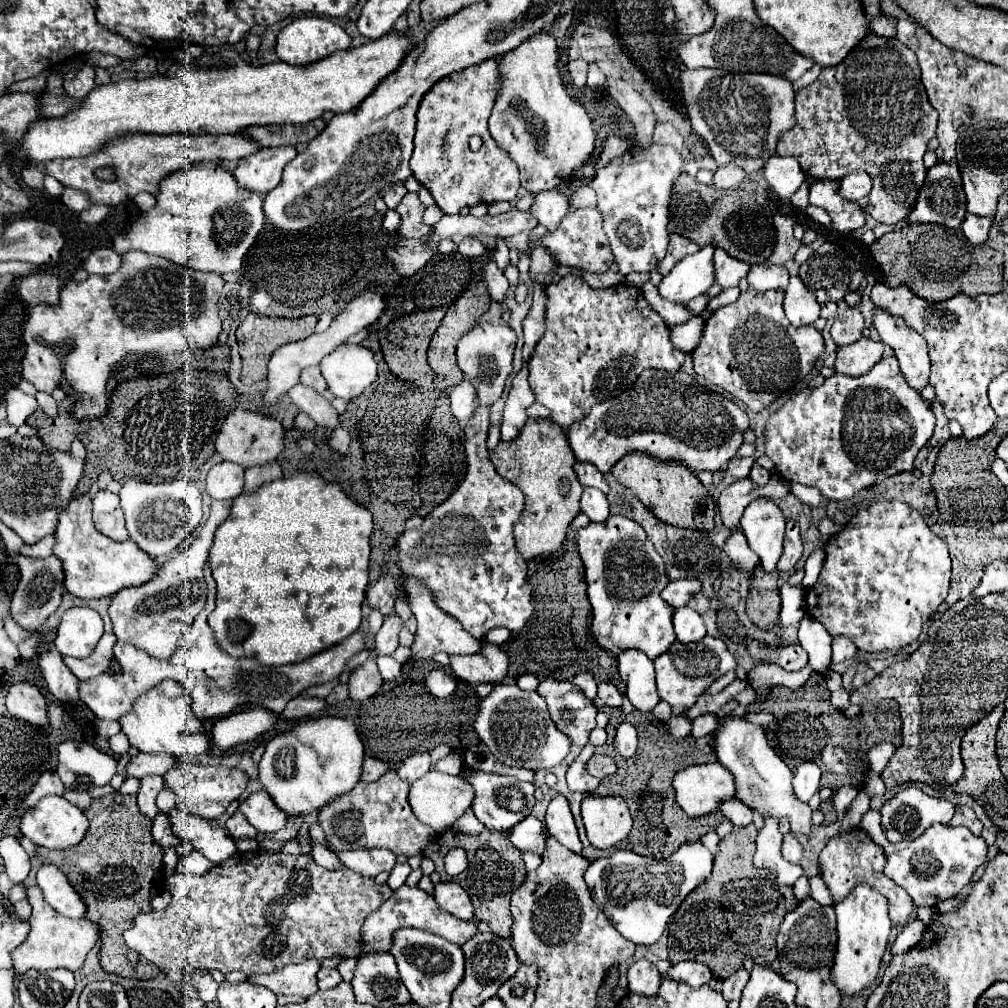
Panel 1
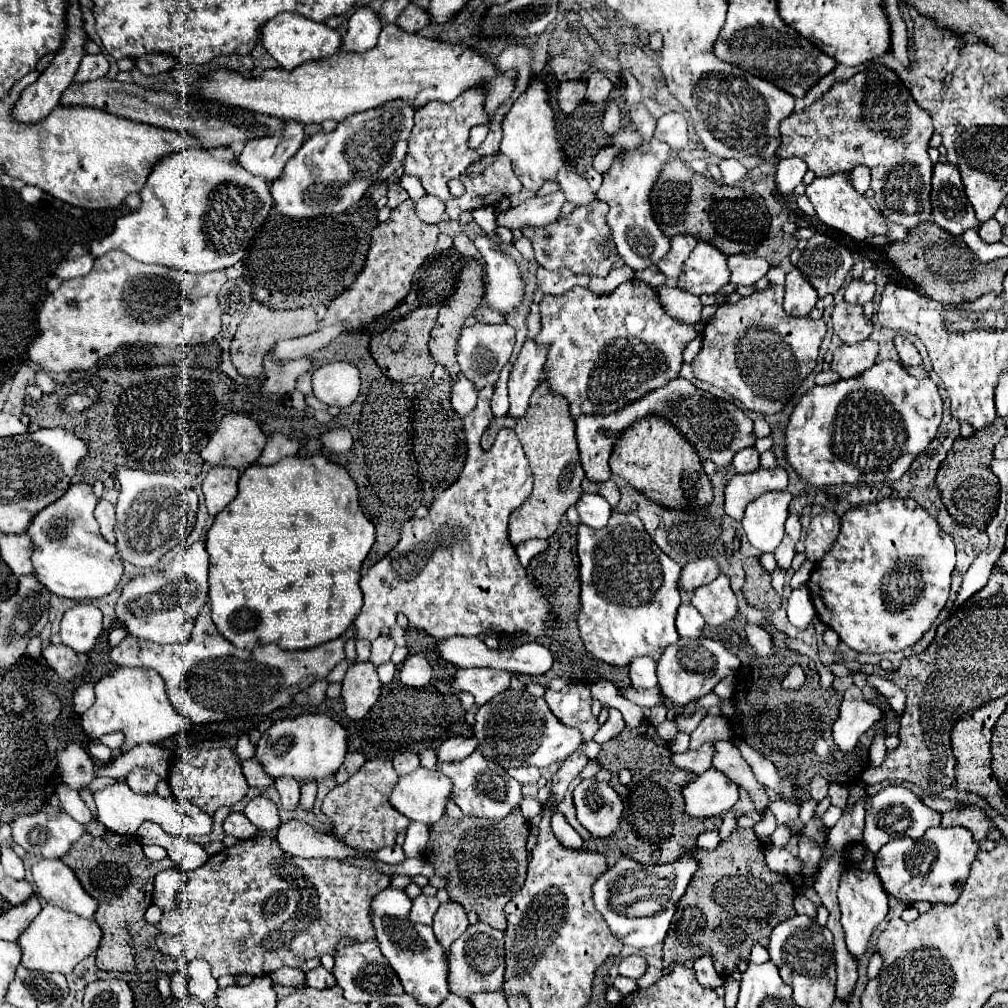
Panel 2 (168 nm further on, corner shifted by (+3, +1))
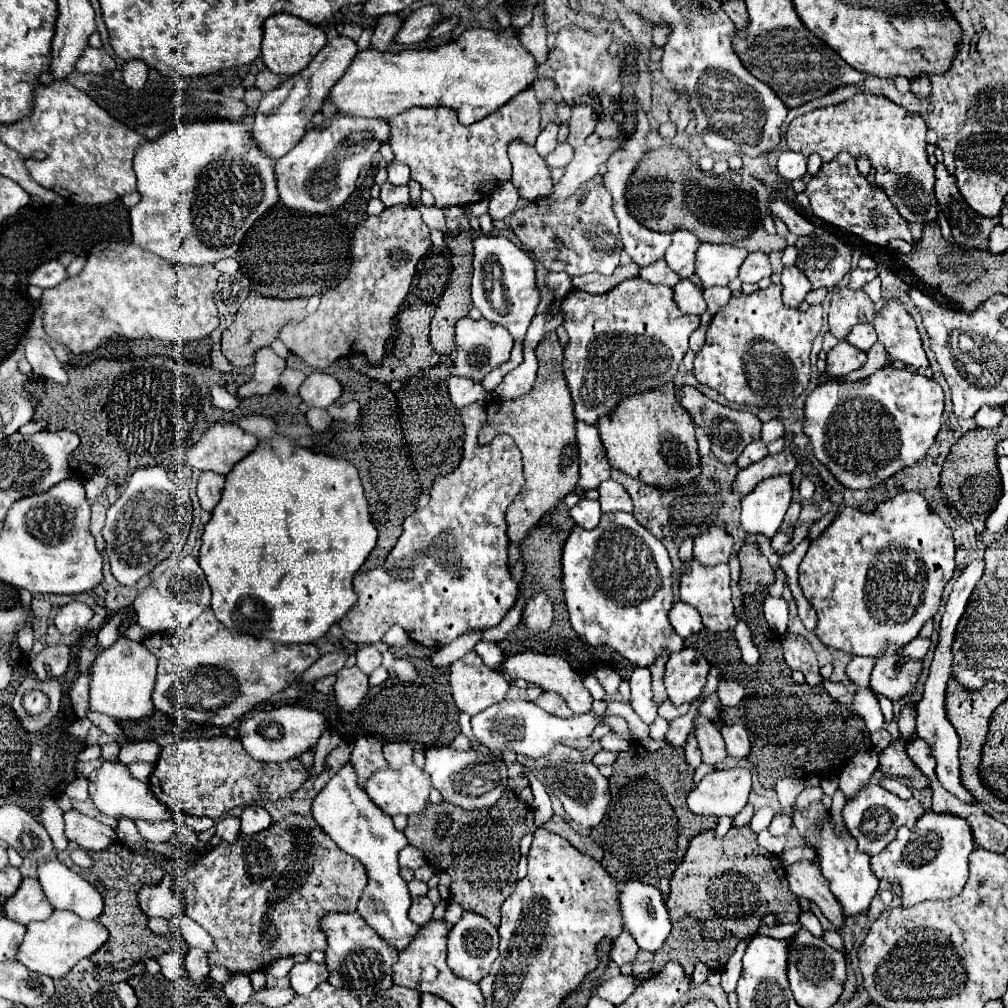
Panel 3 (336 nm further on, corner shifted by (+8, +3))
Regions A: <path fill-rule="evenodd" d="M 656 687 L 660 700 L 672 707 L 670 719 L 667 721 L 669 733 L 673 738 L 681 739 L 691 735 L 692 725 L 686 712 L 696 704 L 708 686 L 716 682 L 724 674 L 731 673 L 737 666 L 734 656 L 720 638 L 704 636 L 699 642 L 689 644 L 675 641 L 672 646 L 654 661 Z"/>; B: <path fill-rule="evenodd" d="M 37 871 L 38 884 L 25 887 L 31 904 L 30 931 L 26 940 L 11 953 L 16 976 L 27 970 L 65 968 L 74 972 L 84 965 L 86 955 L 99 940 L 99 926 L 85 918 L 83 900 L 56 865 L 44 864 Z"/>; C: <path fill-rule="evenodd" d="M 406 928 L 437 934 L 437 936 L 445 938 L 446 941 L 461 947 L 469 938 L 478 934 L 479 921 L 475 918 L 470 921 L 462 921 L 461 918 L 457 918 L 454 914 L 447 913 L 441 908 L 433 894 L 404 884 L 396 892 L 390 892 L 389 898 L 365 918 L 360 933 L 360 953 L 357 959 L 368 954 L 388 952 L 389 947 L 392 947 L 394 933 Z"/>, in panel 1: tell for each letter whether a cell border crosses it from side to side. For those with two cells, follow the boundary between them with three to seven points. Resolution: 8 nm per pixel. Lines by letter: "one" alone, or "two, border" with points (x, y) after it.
A: one
B: two, border (38, 885), (43, 898), (59, 913), (72, 918), (84, 917)
C: one

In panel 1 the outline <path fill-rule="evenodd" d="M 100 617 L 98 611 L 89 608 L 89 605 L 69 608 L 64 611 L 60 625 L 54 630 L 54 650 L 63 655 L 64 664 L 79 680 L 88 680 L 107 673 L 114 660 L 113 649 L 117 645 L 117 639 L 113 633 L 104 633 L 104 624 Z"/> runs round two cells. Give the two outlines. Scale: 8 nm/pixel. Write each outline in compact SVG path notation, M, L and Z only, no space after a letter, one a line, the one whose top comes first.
M89 605L64 611L55 629L54 650L63 656L86 658L95 650L104 633L104 624L97 610Z
M103 633L95 650L86 658L72 658L63 656L66 667L79 680L95 678L99 674L107 673L113 661L113 649L117 639L113 633Z

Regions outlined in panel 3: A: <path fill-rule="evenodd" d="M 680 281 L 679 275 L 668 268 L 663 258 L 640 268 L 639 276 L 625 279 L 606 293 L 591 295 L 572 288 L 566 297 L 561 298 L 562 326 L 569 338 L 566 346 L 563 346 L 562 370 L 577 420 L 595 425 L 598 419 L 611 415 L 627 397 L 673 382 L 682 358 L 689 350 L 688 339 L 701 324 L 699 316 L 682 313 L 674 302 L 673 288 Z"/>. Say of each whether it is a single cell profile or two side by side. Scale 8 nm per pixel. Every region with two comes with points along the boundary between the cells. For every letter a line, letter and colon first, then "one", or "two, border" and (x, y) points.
A: two, border (639, 277), (652, 283), (661, 283), (672, 288)

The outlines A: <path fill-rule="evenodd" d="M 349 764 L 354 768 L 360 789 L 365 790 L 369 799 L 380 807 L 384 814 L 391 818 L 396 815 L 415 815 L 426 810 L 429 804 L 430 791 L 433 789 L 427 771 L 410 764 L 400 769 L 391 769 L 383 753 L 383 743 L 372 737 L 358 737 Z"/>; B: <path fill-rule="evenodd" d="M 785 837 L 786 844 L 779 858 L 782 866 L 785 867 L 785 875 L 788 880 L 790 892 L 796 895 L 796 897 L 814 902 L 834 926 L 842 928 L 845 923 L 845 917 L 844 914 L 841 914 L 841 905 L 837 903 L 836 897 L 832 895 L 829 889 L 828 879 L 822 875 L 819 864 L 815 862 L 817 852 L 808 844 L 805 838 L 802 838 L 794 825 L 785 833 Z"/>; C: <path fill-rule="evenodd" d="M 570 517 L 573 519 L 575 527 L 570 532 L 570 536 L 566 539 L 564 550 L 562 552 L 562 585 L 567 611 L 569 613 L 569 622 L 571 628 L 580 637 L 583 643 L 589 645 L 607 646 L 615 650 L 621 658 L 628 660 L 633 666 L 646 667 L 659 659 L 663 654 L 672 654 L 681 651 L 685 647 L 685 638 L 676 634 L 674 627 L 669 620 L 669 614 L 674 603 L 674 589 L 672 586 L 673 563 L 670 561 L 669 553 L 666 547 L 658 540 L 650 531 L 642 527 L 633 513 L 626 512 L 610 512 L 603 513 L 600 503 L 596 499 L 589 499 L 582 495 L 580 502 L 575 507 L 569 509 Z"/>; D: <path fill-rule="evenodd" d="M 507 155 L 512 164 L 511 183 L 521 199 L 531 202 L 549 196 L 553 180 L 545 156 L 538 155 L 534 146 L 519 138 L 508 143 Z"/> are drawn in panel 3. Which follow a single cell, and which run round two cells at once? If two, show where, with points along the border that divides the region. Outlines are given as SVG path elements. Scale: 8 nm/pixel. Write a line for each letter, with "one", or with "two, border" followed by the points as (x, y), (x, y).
A: two, border (387, 766), (377, 770), (371, 776), (365, 783), (365, 789)
B: two, border (814, 861), (802, 859), (789, 864), (785, 868)
C: two, border (603, 513), (599, 523), (594, 528), (586, 529), (579, 525), (575, 526)
D: one

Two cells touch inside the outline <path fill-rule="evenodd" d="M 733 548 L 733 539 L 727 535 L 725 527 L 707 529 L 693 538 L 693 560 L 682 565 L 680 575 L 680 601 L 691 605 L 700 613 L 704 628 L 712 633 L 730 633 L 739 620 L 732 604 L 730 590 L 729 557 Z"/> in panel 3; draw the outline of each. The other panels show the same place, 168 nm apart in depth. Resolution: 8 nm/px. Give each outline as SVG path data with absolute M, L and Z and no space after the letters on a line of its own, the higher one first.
M713 526L693 538L693 561L703 567L726 563L732 548L733 539L727 535L725 527Z
M690 561L682 565L680 575L680 601L691 605L700 613L704 628L712 633L730 633L739 620L735 606L732 604L730 590L730 566L728 562L711 567L703 567L697 561Z

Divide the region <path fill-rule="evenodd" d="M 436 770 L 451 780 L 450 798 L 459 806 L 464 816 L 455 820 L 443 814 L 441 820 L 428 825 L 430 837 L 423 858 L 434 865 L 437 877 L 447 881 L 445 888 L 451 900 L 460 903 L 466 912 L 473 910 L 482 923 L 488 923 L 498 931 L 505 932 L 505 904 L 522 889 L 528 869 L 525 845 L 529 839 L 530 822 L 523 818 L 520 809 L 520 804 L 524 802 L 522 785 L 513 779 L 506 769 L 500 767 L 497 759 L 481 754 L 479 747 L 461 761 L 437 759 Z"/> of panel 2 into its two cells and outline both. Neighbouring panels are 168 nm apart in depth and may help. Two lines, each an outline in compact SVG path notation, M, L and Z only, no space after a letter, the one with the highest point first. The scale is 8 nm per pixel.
M479 747L461 761L437 759L436 770L439 770L440 773L451 780L450 798L459 806L464 816L489 818L491 820L503 819L511 814L513 809L520 808L520 804L524 802L521 783L513 779L506 769L501 768L497 759L481 754Z
M520 808L513 809L507 817L498 820L472 816L463 816L462 819L455 820L443 814L441 820L428 825L430 837L423 858L434 865L437 877L447 881L445 888L451 900L460 903L466 912L473 910L482 923L488 923L498 931L505 932L505 904L522 889L526 879L528 857L525 845L529 839L529 827L530 822L523 818Z

